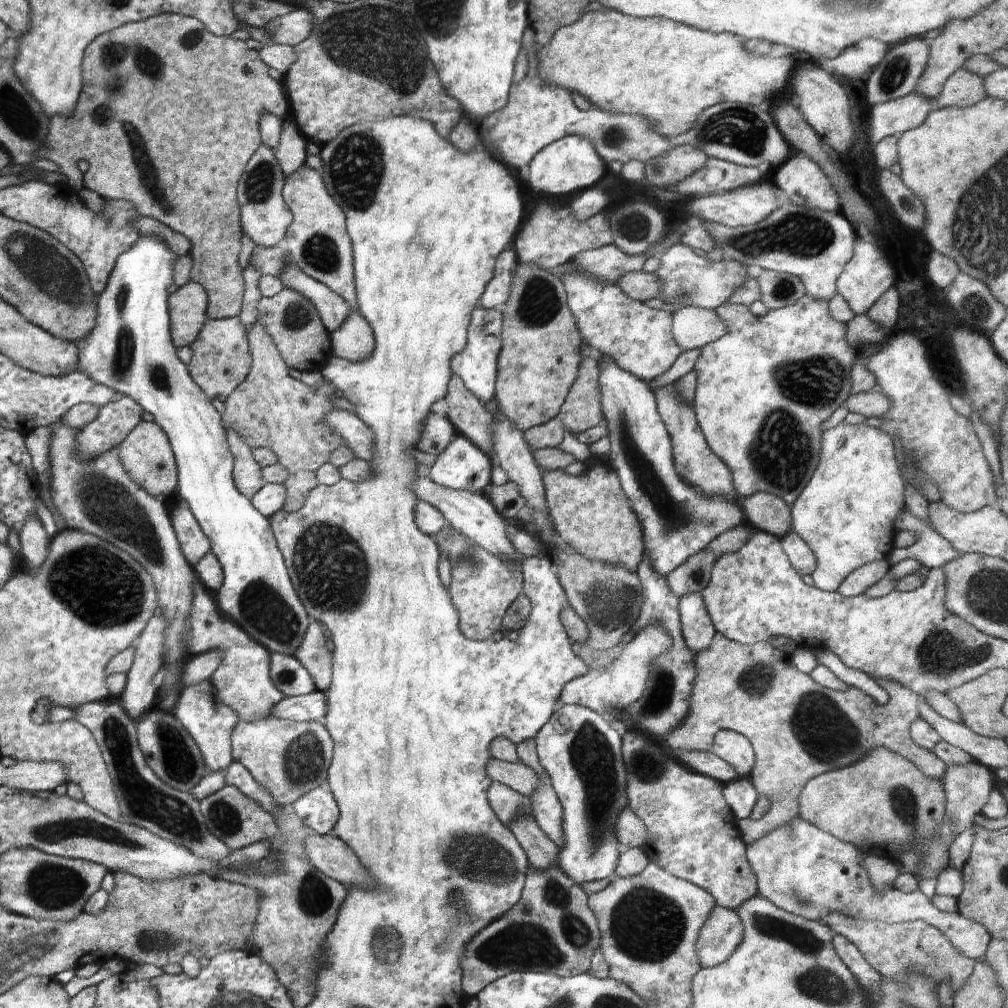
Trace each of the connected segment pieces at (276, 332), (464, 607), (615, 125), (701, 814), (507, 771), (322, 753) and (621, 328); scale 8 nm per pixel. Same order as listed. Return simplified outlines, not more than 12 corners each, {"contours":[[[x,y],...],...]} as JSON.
{"contours":[[[294,289],[262,297],[257,318],[288,368],[332,355],[317,308]],[[475,544],[452,567],[449,595],[467,639],[502,630],[523,592],[511,571]],[[533,68],[480,140],[523,172],[566,135],[607,164],[647,163],[675,147],[644,115],[579,110]],[[627,730],[642,849],[736,910],[758,895],[724,784]],[[490,759],[488,776],[530,797],[539,774],[518,762]],[[239,720],[230,742],[283,811],[326,785],[318,721]],[[560,275],[595,355],[649,382],[681,354],[673,315]]]}

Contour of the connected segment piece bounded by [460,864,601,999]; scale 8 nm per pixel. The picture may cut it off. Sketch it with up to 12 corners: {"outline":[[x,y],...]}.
{"outline":[[558,864],[460,961],[474,997],[511,972],[586,973],[601,945],[587,895]]}

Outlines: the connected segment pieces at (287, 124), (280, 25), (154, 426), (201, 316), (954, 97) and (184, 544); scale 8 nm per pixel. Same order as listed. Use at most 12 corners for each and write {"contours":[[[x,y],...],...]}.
{"contours":[[[284,118],[275,152],[286,177],[304,164],[308,140]],[[297,8],[262,29],[275,44],[296,46],[309,35],[312,13]],[[140,421],[117,446],[146,492],[177,490],[177,461],[158,423]],[[190,282],[170,293],[173,343],[190,346],[209,320],[208,293]],[[966,67],[944,83],[937,108],[984,100],[983,78]],[[180,502],[172,504],[173,525],[190,565],[213,545],[197,517]]]}

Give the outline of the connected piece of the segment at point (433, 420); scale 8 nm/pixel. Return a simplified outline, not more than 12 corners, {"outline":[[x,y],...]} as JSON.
{"outline":[[430,412],[414,447],[438,456],[455,439],[447,417]]}

